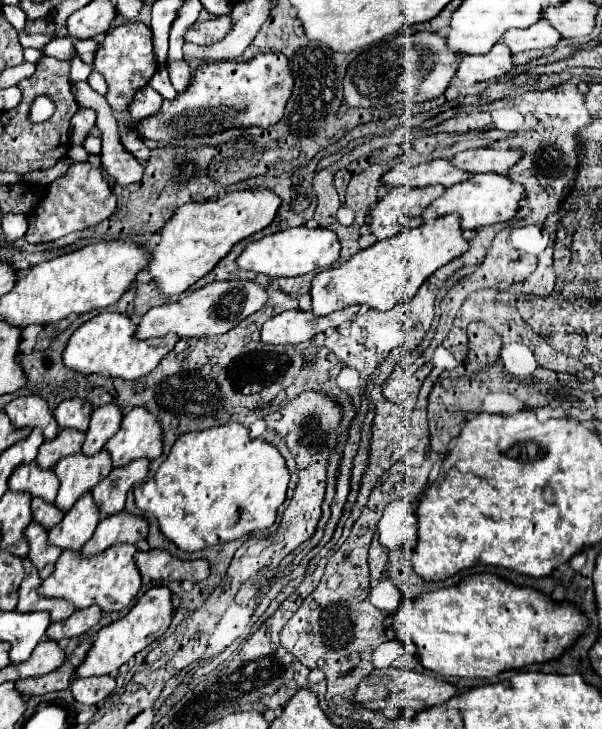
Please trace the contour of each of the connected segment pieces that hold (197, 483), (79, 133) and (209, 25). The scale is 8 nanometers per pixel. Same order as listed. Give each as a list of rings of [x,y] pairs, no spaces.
[[[230,422],[202,432],[188,432],[178,438],[156,474],[138,486],[140,492],[134,492],[134,496],[144,514],[154,514],[158,518],[160,528],[170,542],[174,542],[180,550],[196,552],[242,538],[254,530],[270,528],[276,522],[278,506],[286,498],[288,482],[290,472],[278,448],[260,438],[250,438],[246,426]]]
[[[80,108],[72,118],[72,126],[70,126],[72,144],[82,144],[88,132],[94,128],[94,124],[96,124],[96,112],[92,108]]]
[[[220,16],[220,18],[212,18],[208,22],[202,24],[194,24],[184,40],[186,42],[194,42],[194,44],[214,44],[216,40],[220,40],[220,36],[228,34],[228,28],[232,28],[232,18],[230,16]]]

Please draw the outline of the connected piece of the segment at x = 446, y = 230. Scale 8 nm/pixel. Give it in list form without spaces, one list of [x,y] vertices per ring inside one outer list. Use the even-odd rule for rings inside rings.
[[[446,214],[432,222],[424,222],[414,230],[398,232],[392,238],[360,250],[338,268],[318,272],[312,280],[312,312],[316,316],[328,316],[352,304],[370,306],[374,310],[390,310],[398,302],[412,300],[428,276],[466,250],[468,240],[462,234],[460,216],[456,214]]]

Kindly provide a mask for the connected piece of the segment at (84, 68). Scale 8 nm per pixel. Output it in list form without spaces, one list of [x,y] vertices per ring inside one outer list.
[[[79,57],[74,58],[71,62],[70,80],[72,82],[86,81],[92,68],[85,64]]]

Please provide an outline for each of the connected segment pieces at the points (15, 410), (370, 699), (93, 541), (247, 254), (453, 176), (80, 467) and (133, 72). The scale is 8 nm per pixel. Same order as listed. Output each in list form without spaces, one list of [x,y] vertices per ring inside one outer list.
[[[40,396],[14,398],[12,402],[6,404],[4,410],[6,410],[6,414],[10,416],[10,420],[16,428],[24,428],[24,426],[36,428],[36,426],[40,426],[44,430],[46,440],[52,440],[60,430],[60,426],[56,424],[56,418],[52,416],[46,400],[40,398]]]
[[[394,666],[384,670],[374,670],[366,680],[360,682],[356,690],[356,702],[362,704],[368,710],[384,710],[384,708],[416,708],[416,712],[424,708],[432,708],[436,704],[444,704],[452,696],[456,696],[458,690],[454,684],[444,682],[438,676],[430,674],[418,674],[418,672],[406,672],[398,670]]]
[[[120,510],[120,514],[106,516],[104,520],[100,520],[94,536],[88,540],[88,544],[84,544],[82,554],[92,556],[104,552],[116,542],[136,544],[146,536],[148,536],[148,520],[144,516],[136,516],[126,510]]]
[[[298,226],[298,228],[290,228],[290,230],[282,230],[276,232],[272,236],[260,238],[256,242],[250,242],[244,252],[238,258],[238,266],[244,270],[252,270],[252,272],[262,272],[266,276],[272,278],[282,278],[282,276],[302,276],[314,270],[322,270],[322,268],[330,268],[338,256],[340,256],[340,240],[336,236],[336,232],[328,230],[328,228],[306,228],[306,226]]]
[[[432,160],[424,162],[418,166],[406,166],[406,162],[394,166],[388,174],[382,176],[382,182],[388,186],[432,186],[432,184],[442,184],[446,188],[468,180],[472,174],[456,168],[450,160]]]
[[[104,450],[94,456],[84,456],[82,452],[78,452],[64,456],[64,460],[56,464],[54,472],[60,478],[56,506],[70,510],[84,492],[92,490],[102,478],[112,472],[112,458]]]
[[[128,22],[128,24],[122,24],[122,26],[110,30],[106,34],[100,50],[96,52],[94,66],[108,82],[110,90],[106,94],[106,102],[110,104],[110,108],[126,110],[130,106],[134,94],[148,84],[148,80],[154,76],[154,72],[158,68],[158,62],[156,62],[154,50],[152,50],[150,28],[142,22]]]

